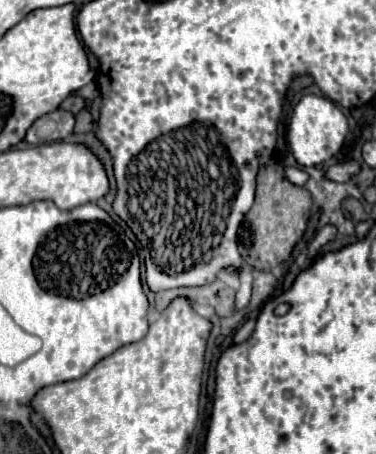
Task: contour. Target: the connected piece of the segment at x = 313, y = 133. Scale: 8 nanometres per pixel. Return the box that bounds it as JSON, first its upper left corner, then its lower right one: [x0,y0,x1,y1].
[286,94,348,166]

